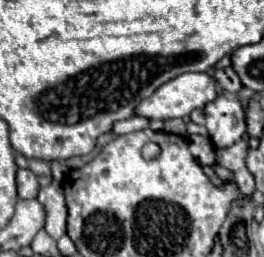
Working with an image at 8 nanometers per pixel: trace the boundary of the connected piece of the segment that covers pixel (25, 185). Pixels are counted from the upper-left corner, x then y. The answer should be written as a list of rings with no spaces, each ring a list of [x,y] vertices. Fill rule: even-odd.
[[[17,170],[17,192],[19,198],[37,198],[39,182],[31,170]]]

